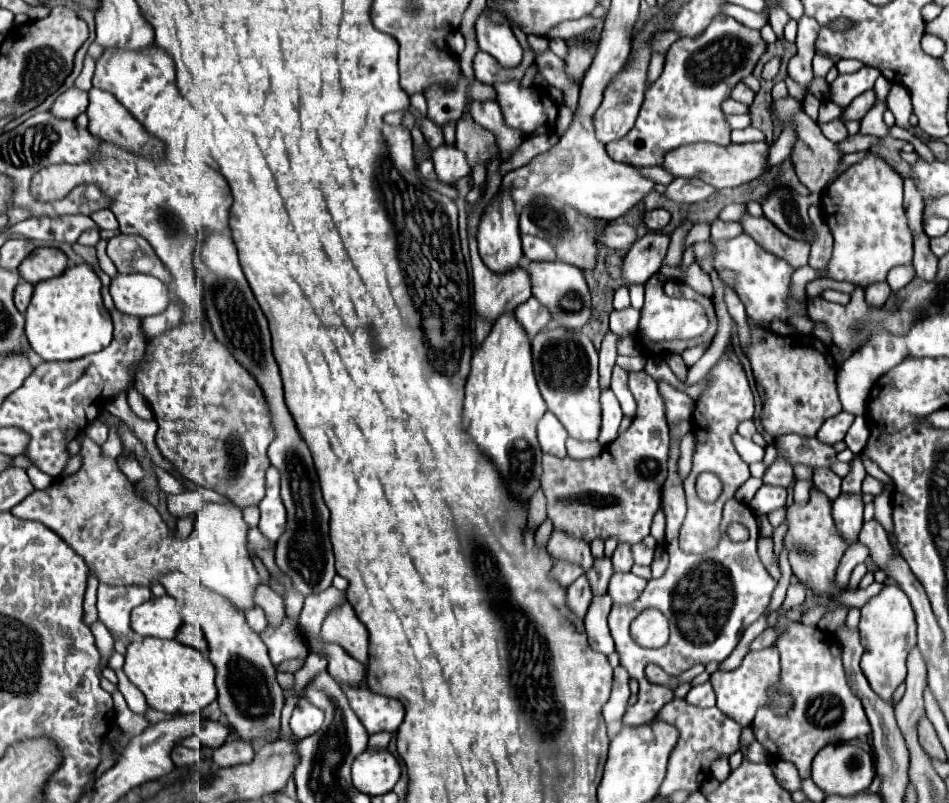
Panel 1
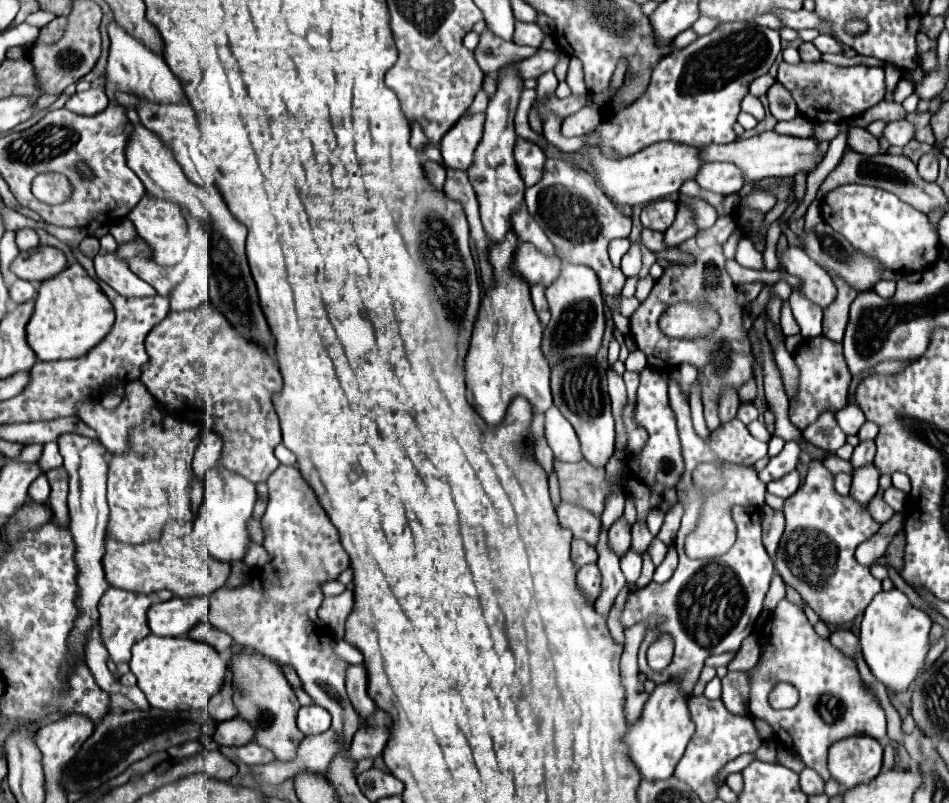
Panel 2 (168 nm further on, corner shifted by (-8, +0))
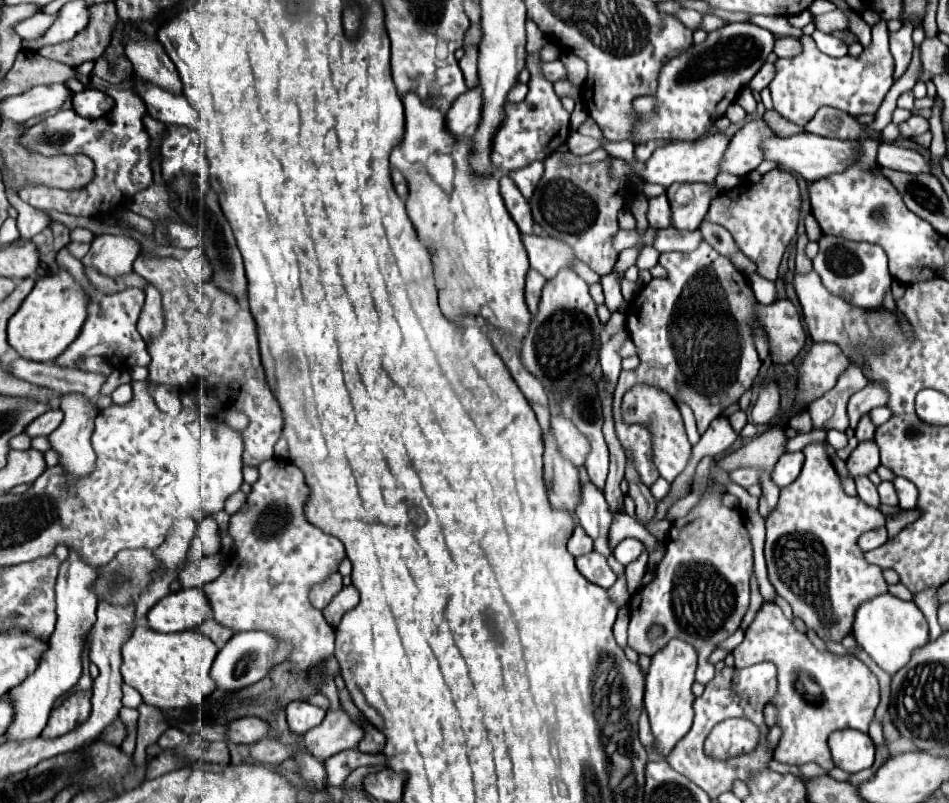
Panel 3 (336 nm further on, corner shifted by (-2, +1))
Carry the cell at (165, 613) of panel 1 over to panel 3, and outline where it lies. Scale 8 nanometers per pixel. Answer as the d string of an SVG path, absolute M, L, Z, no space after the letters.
M180 589L162 597L146 615L148 627L158 633L196 629L212 615L212 607L202 589Z

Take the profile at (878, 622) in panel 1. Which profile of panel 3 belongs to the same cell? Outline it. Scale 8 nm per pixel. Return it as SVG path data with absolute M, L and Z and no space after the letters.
M890 593L878 595L860 605L854 621L854 635L858 645L890 675L902 669L912 651L928 643L928 623L914 601L902 601Z

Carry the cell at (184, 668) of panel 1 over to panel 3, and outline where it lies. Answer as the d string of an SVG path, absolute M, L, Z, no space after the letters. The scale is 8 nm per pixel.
M138 625L132 637L122 647L122 679L134 687L146 705L158 709L180 709L200 706L216 689L212 683L210 669L216 659L218 647L198 631L182 633L156 633L150 627Z

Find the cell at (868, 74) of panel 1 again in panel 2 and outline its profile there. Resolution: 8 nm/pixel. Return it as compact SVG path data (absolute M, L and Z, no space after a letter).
M800 62L800 64L779 65L777 82L784 84L804 118L810 118L810 122L842 122L844 118L854 118L868 110L870 106L878 104L884 98L884 68L872 68L872 66L850 66L840 68L828 62Z

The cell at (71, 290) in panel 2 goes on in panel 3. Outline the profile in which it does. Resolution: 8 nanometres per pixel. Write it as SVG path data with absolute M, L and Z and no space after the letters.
M66 271L54 275L44 275L36 279L34 291L20 305L16 315L8 321L8 343L22 357L30 361L54 361L60 357L66 347L80 335L80 329L86 321L86 301L82 287Z

